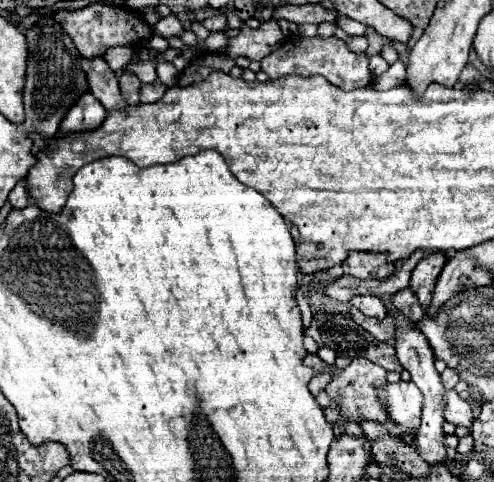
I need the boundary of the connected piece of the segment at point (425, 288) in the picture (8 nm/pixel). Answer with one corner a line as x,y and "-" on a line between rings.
432,254
424,260
418,262
418,266
412,270
412,280
410,280
410,290
418,296
420,306
426,310
432,300
434,284
442,272
442,266
446,264
444,254

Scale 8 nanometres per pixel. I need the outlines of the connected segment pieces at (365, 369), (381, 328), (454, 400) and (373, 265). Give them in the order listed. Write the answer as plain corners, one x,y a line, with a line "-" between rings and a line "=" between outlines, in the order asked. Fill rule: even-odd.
360,358
360,360
352,360
352,364
350,364
348,368
340,370
340,374
336,374
336,376
332,378
332,382
328,384
326,392
328,392
328,396
330,396
336,404
340,404
340,414
342,414
346,420
354,420
354,422
358,422
360,418
376,420
376,422
384,424
384,428
386,428
392,436
396,436
396,438
402,436
402,438
404,438
404,428
398,426
398,424
394,424
394,422
390,420
390,416
386,414
386,410
382,408
382,404
378,402
376,392
378,392
378,388
384,386
384,384
386,384
386,370
380,368
380,366
376,366
376,364
372,364
370,360
362,360
362,358
=
350,306
350,316
360,324
364,326
368,332
372,332
378,340
382,342
388,342
388,344
394,344
392,340
392,318
384,318
384,320
372,320
364,314
360,314
356,308
=
448,390
444,394
444,400
448,400
448,404
444,404
444,418
446,418
446,422
450,422
454,426
470,428
472,426
470,404
466,400
462,400
456,390
=
350,252
346,260
346,274
362,280
378,278
384,280
394,272
394,264
386,262
384,254
368,254
368,252

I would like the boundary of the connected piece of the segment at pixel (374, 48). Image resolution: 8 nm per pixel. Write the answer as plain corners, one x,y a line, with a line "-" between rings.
368,28
366,38
368,38
368,42
370,42
370,46
368,46
368,50
366,50
366,56
374,56
374,54
378,54
386,42
392,42
392,40
380,36
380,34
378,34
376,30
372,30
372,28

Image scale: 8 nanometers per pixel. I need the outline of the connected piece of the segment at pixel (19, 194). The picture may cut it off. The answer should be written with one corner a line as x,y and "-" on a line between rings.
20,180
20,182
14,186
14,190
12,190
10,196
8,196
8,202
12,204
12,208
26,208
26,206
30,206
28,190
26,190
26,186
24,186
24,180

